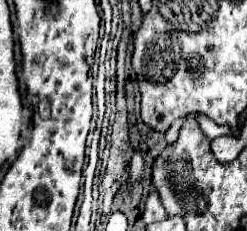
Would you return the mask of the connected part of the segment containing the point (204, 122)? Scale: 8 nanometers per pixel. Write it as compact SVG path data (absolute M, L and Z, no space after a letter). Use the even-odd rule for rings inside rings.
M195 115L197 119L199 119L199 127L201 127L201 131L205 133L205 137L209 139L209 141L213 141L215 137L221 137L221 135L229 135L231 134L231 128L229 125L215 125L207 115Z

